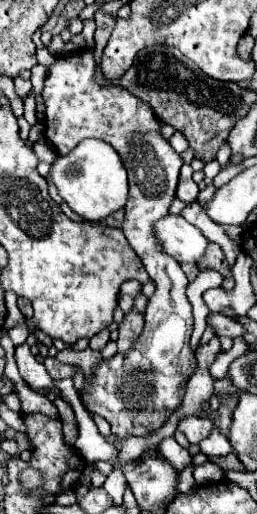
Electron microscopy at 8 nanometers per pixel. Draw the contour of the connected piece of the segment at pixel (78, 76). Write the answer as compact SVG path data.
M94 46L76 50L68 56L56 56L56 62L50 66L42 92L46 102L46 138L54 144L58 154L68 154L84 138L100 138L120 154L130 180L130 196L124 208L126 220L122 230L134 252L142 258L156 290L144 312L146 324L142 334L126 354L118 352L94 366L92 380L84 380L80 400L90 414L98 414L108 420L114 436L122 440L128 436L144 438L162 428L170 414L180 406L186 382L198 366L190 348L194 320L192 306L186 298L188 280L180 264L170 256L164 256L152 236L152 222L164 218L170 202L174 200L182 160L160 134L160 120L146 102L120 86L104 88L94 84L96 62L92 50Z

